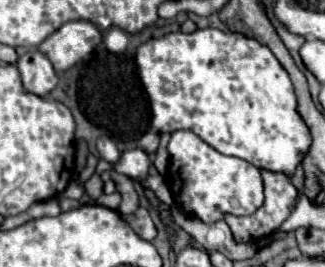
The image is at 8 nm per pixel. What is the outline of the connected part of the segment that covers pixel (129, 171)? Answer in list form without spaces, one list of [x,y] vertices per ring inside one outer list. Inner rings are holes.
[[[127,150],[121,154],[119,162],[113,164],[113,170],[133,180],[145,180],[149,164],[151,164],[149,156],[143,150]]]

